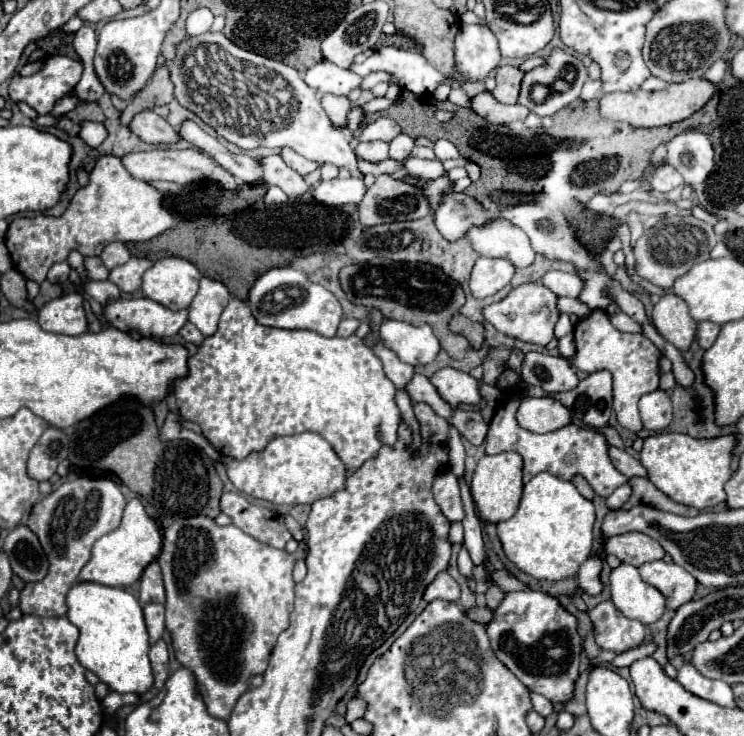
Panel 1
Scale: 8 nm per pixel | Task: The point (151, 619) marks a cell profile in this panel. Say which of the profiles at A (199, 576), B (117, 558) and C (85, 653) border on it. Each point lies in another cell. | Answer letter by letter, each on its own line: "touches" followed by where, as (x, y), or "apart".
A: touches (164, 617)
B: apart
C: touches (145, 625)

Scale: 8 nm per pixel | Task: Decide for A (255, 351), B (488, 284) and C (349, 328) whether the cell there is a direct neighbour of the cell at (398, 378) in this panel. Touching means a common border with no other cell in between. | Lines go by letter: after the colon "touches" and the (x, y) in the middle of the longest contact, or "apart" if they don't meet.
A: touches (383, 369)
B: apart
C: apart

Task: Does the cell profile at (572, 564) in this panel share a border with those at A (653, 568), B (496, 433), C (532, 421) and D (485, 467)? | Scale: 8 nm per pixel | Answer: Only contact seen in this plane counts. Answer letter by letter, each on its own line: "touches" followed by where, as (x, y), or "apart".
A: apart
B: touches (549, 473)
C: apart
D: touches (517, 508)

